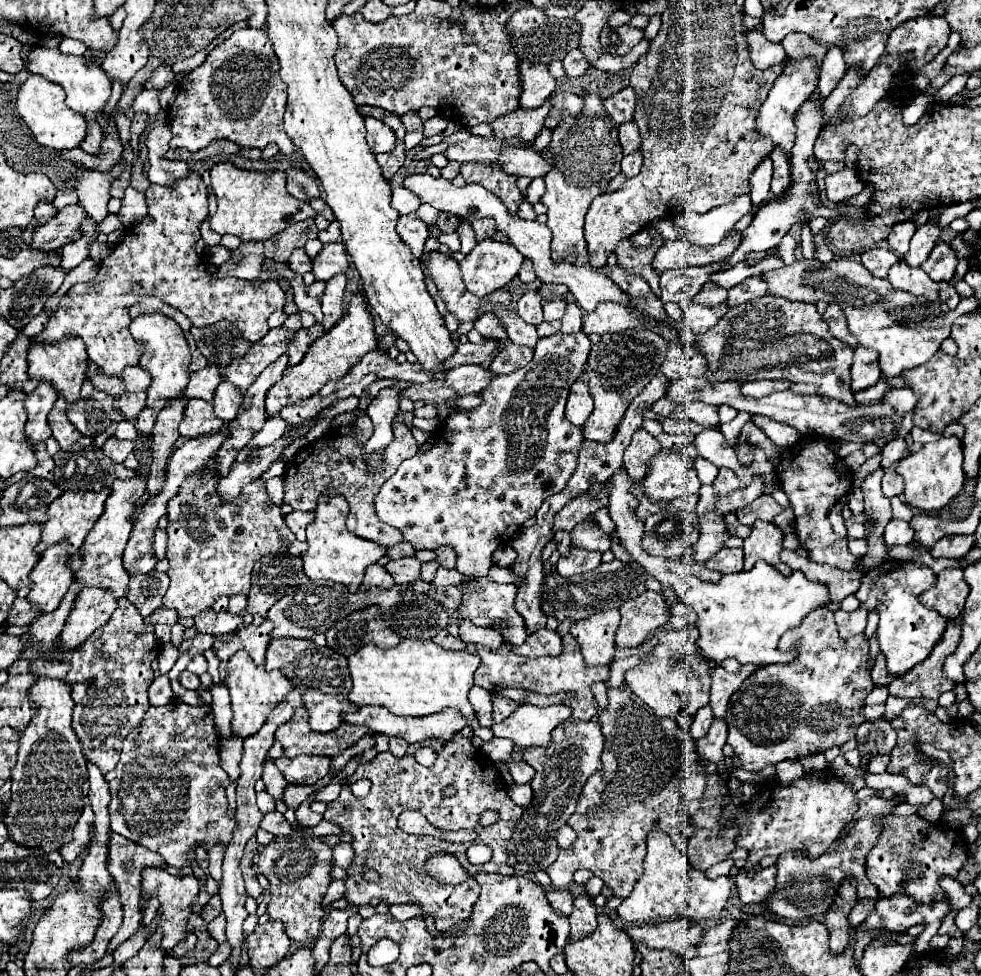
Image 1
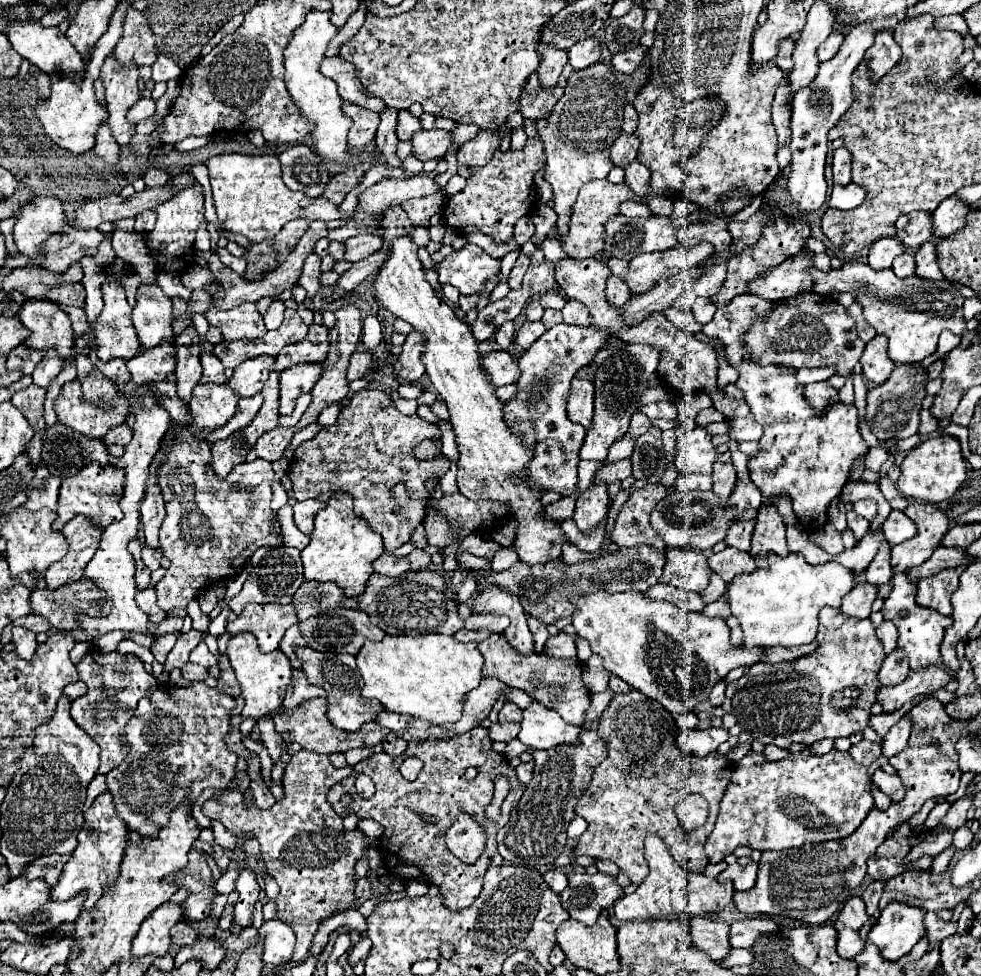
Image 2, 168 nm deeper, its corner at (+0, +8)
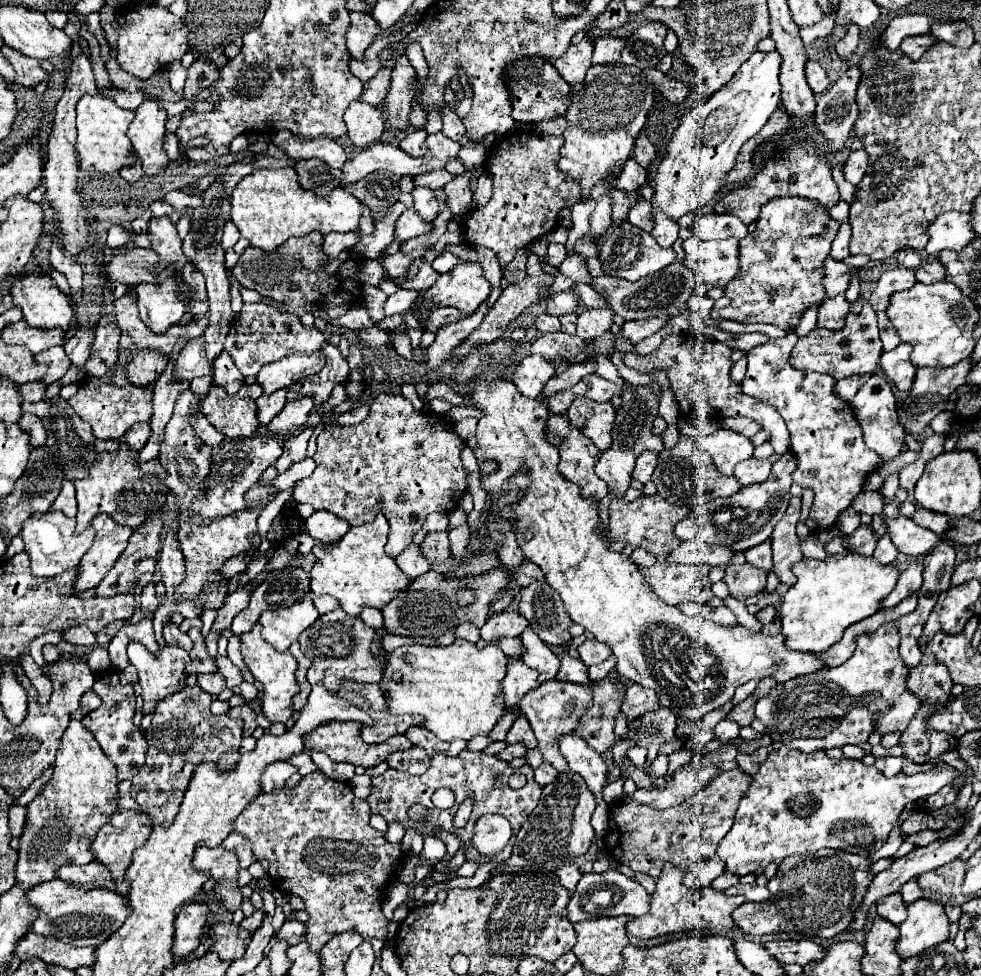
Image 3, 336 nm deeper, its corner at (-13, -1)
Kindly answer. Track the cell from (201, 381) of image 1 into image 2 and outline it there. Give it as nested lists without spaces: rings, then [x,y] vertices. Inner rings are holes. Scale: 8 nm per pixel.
[[[201,352],[201,366],[203,366],[203,376],[199,384],[225,384],[227,382],[223,374],[223,364],[215,358],[215,354]]]

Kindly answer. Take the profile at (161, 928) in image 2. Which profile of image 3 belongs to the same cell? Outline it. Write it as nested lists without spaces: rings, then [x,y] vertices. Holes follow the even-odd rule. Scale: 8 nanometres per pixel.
[[[188,903],[176,915],[176,935],[174,935],[174,949],[172,953],[178,957],[186,957],[200,945],[200,937],[206,927],[206,919],[210,909],[206,903]]]

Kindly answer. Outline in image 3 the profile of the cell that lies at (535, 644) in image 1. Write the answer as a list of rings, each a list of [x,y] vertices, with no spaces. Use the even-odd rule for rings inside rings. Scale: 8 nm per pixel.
[[[586,639],[580,647],[578,647],[578,653],[582,657],[582,661],[590,667],[590,665],[596,665],[596,663],[602,663],[604,659],[608,659],[612,655],[612,651],[608,651],[608,645],[606,643],[600,643],[598,639]]]

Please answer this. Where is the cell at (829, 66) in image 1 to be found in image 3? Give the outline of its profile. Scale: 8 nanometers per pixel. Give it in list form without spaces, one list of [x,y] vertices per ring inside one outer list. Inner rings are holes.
[[[846,23],[846,35],[836,43],[836,51],[838,55],[848,61],[852,57],[852,53],[856,51],[856,45],[858,45],[858,33],[860,29],[854,25],[854,23]]]

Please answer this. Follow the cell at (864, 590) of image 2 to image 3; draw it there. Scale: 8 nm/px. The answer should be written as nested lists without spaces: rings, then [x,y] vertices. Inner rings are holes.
[[[912,563],[912,565],[900,575],[894,591],[882,601],[882,609],[896,607],[902,599],[906,599],[906,597],[910,597],[912,593],[920,591],[920,587],[922,587],[922,573],[924,573],[924,565]]]

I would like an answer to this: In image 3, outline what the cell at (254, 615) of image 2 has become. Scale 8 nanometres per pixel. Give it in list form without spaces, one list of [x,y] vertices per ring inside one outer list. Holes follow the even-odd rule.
[[[306,595],[298,603],[286,609],[266,611],[260,617],[264,639],[278,651],[288,651],[288,647],[298,639],[298,635],[308,629],[318,619],[318,609]]]

